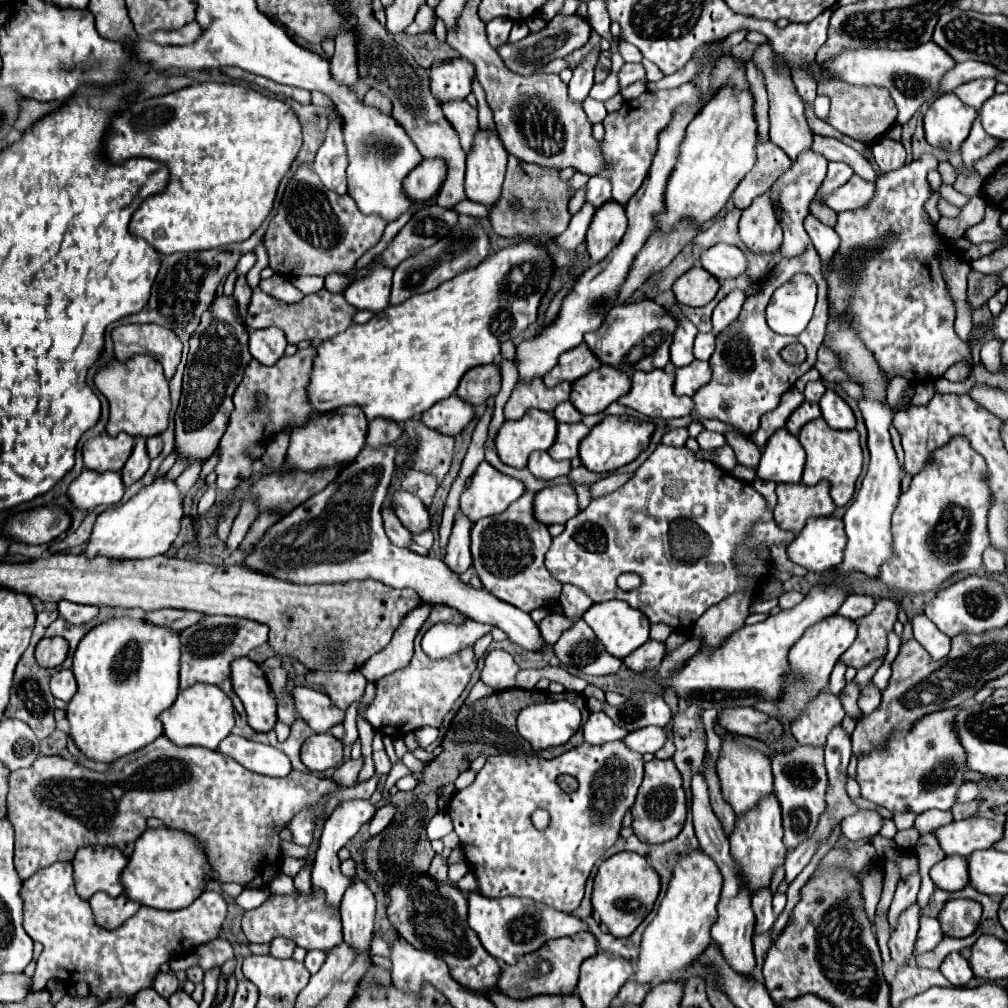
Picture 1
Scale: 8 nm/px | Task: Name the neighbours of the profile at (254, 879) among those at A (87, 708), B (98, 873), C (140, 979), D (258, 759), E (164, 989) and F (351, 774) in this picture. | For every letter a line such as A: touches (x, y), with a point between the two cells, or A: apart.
A: touches (136, 751)
B: touches (92, 845)
C: touches (48, 865)
D: touches (250, 769)
E: apart
F: touches (346, 787)

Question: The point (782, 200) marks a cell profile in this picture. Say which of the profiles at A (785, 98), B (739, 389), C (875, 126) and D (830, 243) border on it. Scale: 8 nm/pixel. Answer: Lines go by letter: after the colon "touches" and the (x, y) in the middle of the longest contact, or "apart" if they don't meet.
A: touches (801, 154)
B: touches (795, 258)
C: apart
D: touches (805, 230)

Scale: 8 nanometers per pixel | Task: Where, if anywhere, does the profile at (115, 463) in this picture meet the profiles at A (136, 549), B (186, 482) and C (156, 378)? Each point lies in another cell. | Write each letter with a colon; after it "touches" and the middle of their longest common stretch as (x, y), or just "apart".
A: apart
B: apart
C: touches (119, 433)

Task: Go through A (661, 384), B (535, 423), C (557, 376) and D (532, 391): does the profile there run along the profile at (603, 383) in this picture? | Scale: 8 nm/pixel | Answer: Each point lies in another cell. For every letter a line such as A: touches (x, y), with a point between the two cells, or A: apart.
A: touches (629, 390)
B: apart
C: touches (588, 373)
D: touches (571, 391)

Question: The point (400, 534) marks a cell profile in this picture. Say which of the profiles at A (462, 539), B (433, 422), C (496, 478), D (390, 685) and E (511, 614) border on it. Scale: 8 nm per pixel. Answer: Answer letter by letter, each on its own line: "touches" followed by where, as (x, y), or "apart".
A: apart
B: apart
C: apart
D: apart
E: touches (387, 534)

